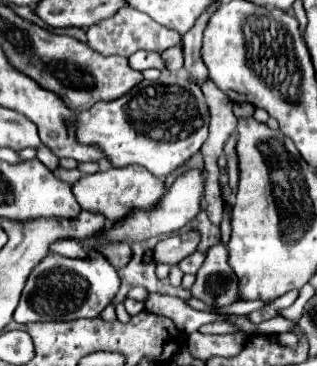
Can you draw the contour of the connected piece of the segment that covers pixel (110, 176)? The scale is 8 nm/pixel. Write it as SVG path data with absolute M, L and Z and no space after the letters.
M126 166L122 170L110 168L106 172L96 172L96 174L82 176L72 186L72 190L74 190L74 196L76 196L78 204L84 210L90 210L94 214L102 214L106 220L118 224L136 208L138 210L154 208L164 194L164 182L154 178L150 172L142 170L140 166Z

